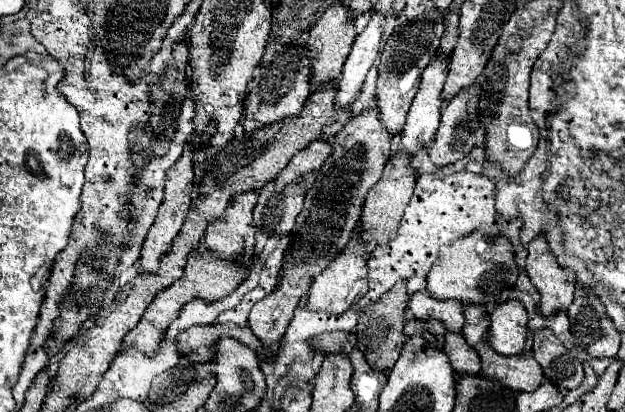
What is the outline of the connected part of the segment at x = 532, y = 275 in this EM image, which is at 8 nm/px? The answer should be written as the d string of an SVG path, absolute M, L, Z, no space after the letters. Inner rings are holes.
M543 235L535 237L527 245L527 275L535 289L541 295L539 313L541 317L551 317L561 309L567 309L573 303L575 275L557 265L551 255Z

